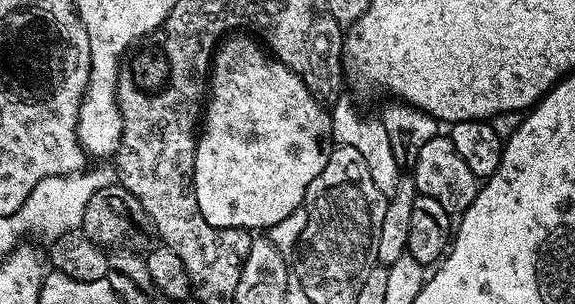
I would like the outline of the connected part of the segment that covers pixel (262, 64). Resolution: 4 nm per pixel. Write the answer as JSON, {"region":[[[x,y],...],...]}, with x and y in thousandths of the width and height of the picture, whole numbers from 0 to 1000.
{"region":[[[423,109],[390,125],[370,181],[363,322],[339,477],[339,645],[343,688],[350,688],[350,714],[357,714],[363,740],[391,753],[417,747],[450,766],[456,747],[468,753],[529,678],[534,612],[558,569],[562,543],[534,526],[534,283],[517,240],[459,164],[442,125],[428,122],[437,125]]]}

